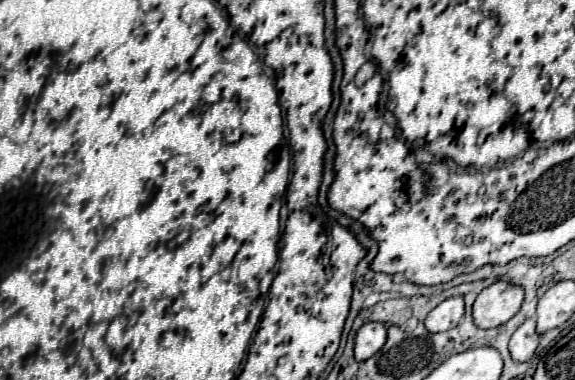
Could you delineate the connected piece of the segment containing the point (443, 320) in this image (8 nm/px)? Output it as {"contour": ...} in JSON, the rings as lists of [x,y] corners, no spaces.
{"contour":[[[452,296],[444,302],[440,302],[424,320],[426,330],[436,334],[436,332],[446,332],[452,330],[460,318],[464,316],[464,298],[462,296]]]}

